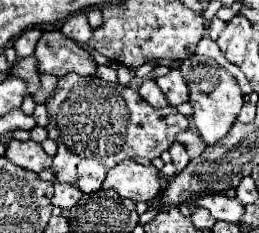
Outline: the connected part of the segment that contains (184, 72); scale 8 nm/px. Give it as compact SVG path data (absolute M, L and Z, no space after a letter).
M185 60L185 62L181 62L179 70L181 70L181 76L187 80L189 102L193 106L193 124L207 144L215 144L229 132L229 128L233 126L233 122L243 106L241 88L237 84L235 76L231 72L227 72L225 68L221 68L219 64L205 64L205 62L189 64L189 60Z

